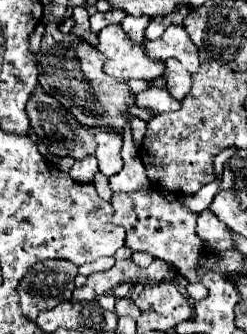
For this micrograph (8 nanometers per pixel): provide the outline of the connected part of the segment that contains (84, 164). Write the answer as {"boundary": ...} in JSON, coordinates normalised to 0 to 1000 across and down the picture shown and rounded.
{"boundary":[[[377,464],[312,482],[287,506],[279,506],[279,524],[320,542],[320,548],[368,548],[377,542],[377,524],[393,512],[393,476]]]}

